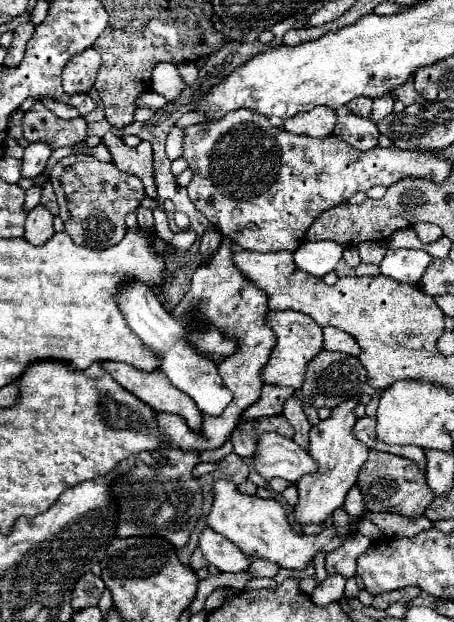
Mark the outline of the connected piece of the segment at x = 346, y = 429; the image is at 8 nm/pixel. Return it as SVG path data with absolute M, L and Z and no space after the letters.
M348 399L340 403L326 421L320 421L318 425L312 427L308 451L312 453L312 457L318 461L320 467L312 477L302 477L296 483L300 499L298 499L298 505L294 507L294 515L298 523L322 523L328 515L332 515L336 507L344 503L348 489L354 487L358 471L368 459L368 451L370 451L352 433L352 427L358 421L358 417L354 415L354 409L358 403L360 403L358 399Z

